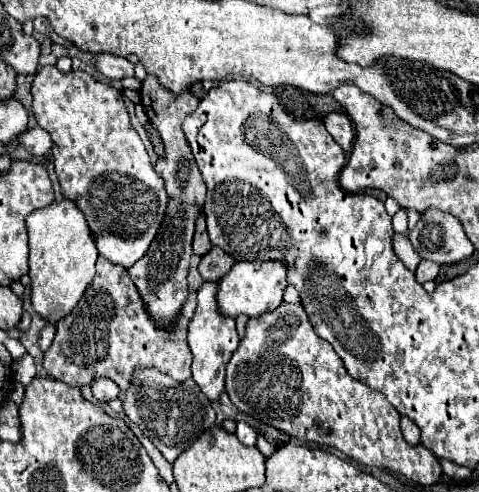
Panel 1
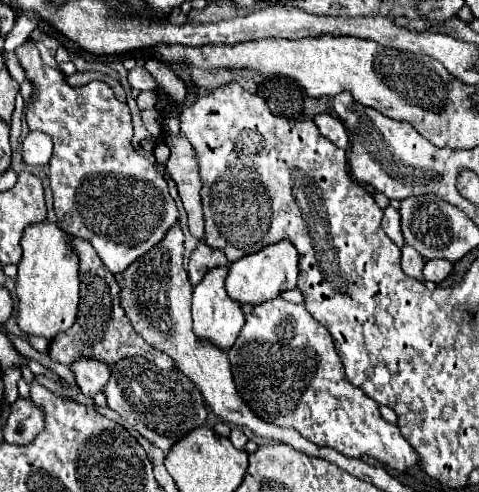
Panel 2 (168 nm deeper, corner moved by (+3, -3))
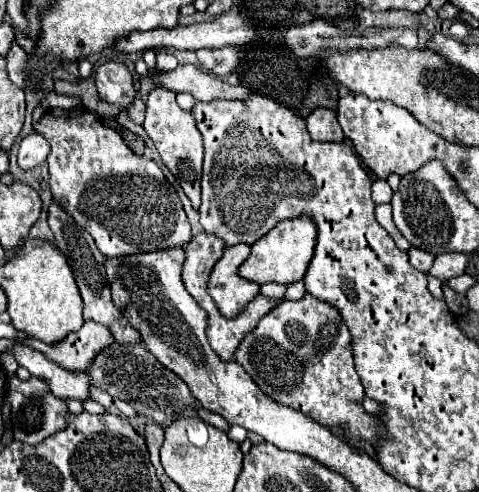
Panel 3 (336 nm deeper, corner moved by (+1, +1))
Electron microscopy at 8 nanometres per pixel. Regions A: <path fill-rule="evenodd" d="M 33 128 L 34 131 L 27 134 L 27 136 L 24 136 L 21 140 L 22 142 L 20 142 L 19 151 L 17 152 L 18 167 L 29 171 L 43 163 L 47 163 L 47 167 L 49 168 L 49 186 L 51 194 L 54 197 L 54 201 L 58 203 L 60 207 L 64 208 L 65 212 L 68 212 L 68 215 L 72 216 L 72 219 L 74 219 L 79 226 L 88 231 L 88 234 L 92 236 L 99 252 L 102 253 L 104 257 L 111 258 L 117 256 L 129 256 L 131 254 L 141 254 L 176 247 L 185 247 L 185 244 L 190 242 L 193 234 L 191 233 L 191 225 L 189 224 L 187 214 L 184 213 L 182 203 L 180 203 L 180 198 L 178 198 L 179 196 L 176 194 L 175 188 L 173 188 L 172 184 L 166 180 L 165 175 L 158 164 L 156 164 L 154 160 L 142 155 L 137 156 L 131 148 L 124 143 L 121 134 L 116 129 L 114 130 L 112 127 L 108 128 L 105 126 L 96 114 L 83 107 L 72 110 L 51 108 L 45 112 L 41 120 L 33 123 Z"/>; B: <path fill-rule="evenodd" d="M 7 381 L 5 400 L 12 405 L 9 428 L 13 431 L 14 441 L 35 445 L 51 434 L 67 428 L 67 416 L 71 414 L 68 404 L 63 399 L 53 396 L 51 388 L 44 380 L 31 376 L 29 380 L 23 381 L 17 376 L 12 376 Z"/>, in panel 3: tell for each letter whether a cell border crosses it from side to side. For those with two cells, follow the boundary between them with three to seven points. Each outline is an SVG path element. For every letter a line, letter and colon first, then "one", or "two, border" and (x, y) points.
A: two, border (34, 131), (39, 133), (49, 146), (50, 149), (46, 156), (47, 162)
B: one

